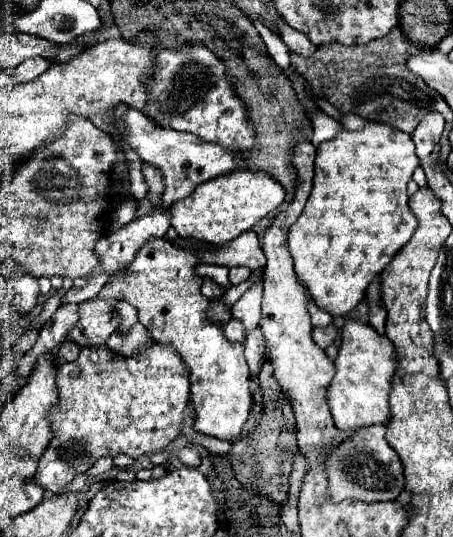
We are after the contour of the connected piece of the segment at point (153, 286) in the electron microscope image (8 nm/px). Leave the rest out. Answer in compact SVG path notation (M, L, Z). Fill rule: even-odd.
M152 239L148 247L142 247L136 253L136 259L130 263L126 275L108 281L96 299L88 299L78 305L80 319L70 331L70 339L82 347L106 343L118 325L114 303L120 299L128 301L138 309L138 321L150 331L154 341L172 347L188 367L190 399L196 411L196 431L216 439L236 441L244 437L244 427L254 407L254 399L248 387L250 369L244 359L242 345L246 341L246 331L238 319L230 319L222 333L220 325L210 323L204 317L208 299L200 293L202 277L194 273L198 263L200 261L194 253L178 249L166 239Z

